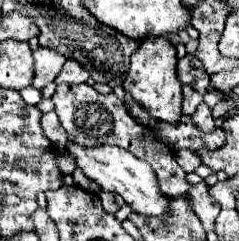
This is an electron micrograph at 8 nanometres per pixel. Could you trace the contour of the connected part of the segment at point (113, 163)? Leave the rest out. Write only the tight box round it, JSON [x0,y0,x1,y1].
[67,142,169,216]

